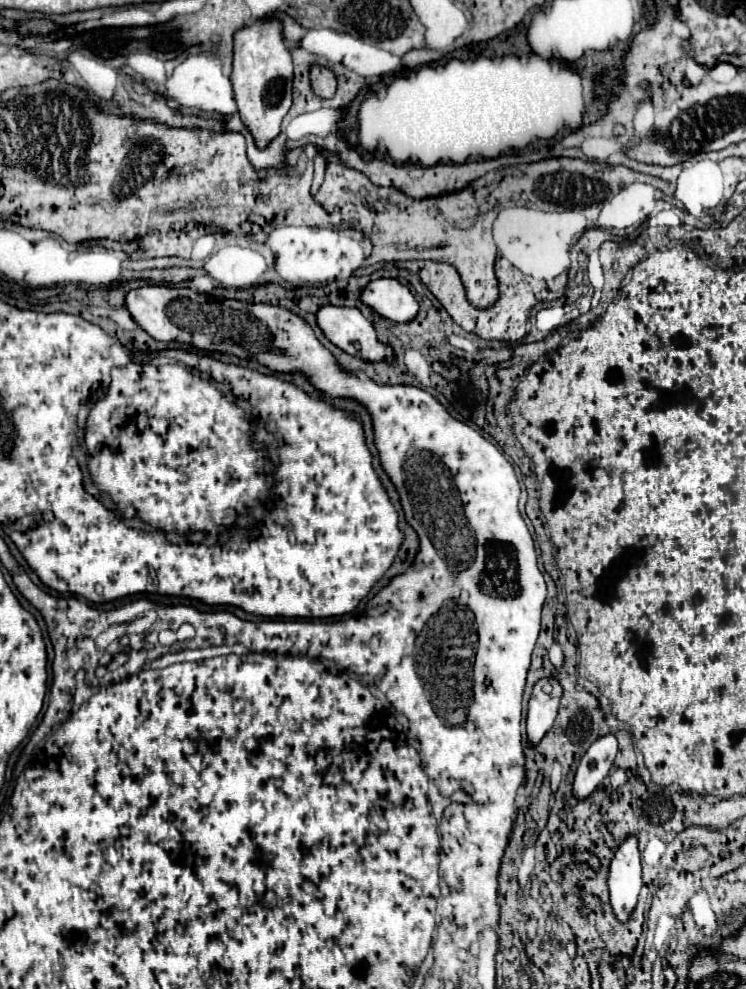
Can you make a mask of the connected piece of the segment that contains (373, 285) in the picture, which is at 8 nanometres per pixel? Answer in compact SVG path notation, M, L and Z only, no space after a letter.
M397 279L369 281L359 299L363 299L363 303L375 313L391 321L411 321L419 311L411 291Z

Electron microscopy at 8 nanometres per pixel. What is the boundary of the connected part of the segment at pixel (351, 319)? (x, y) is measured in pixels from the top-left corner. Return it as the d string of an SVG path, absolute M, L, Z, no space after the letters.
M321 307L317 311L317 325L323 335L353 357L365 361L381 361L391 355L391 349L375 335L373 325L353 307Z

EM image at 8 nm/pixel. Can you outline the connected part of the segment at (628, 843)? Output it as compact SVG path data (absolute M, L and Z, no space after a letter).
M629 835L621 841L609 867L609 893L613 913L619 921L627 921L641 891L641 861L637 837Z

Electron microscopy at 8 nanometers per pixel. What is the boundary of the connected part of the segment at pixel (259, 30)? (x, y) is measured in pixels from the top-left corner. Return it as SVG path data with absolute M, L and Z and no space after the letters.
M259 19L251 27L235 33L233 51L233 95L237 97L237 109L245 127L253 133L259 147L265 147L279 135L279 125L291 107L291 81L293 65L285 47L281 25L277 19Z

